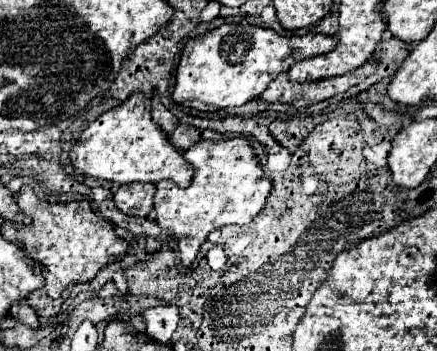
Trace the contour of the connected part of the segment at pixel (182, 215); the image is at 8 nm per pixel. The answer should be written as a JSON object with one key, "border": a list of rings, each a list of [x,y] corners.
{"border":[[[245,136],[219,142],[203,140],[193,144],[183,156],[195,168],[193,184],[181,190],[171,182],[159,182],[155,194],[155,220],[161,228],[173,232],[181,246],[183,266],[191,266],[199,246],[207,240],[211,230],[229,224],[249,224],[263,210],[273,182],[265,176],[255,148]]]}

